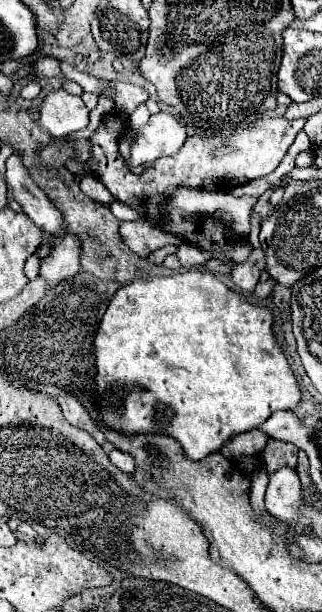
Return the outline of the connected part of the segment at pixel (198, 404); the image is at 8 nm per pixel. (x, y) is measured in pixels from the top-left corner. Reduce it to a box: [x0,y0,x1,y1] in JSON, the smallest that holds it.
[95,270,303,460]

